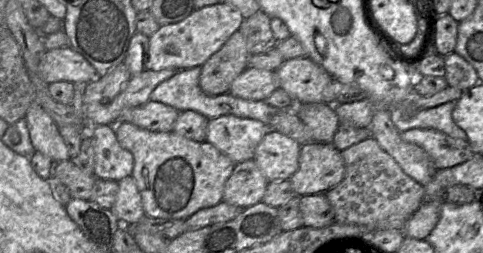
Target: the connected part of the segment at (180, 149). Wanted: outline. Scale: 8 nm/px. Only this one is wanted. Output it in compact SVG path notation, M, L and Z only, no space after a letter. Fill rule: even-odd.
M125 121L118 122L114 129L119 144L133 155L134 165L131 177L138 188L146 216L158 219L186 220L197 211L213 207L223 201L224 186L235 163L211 143L196 142L173 131L149 131Z

